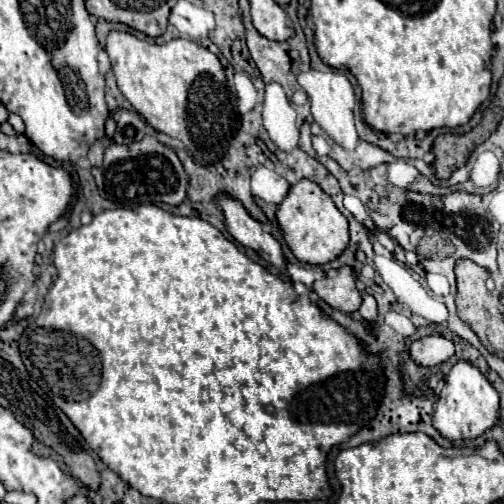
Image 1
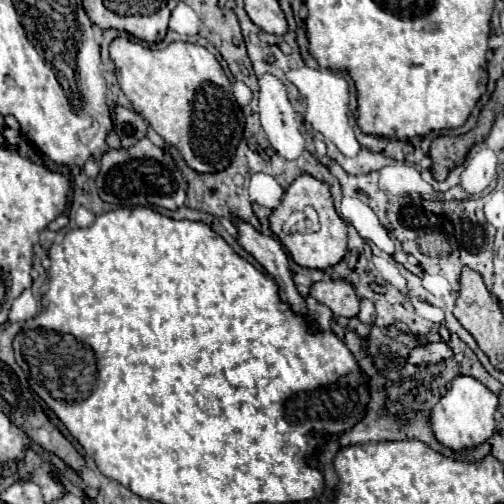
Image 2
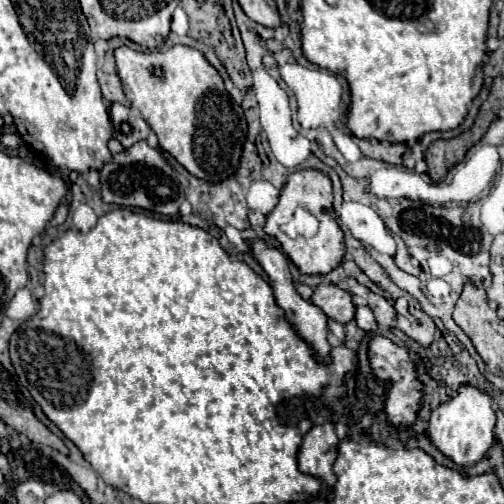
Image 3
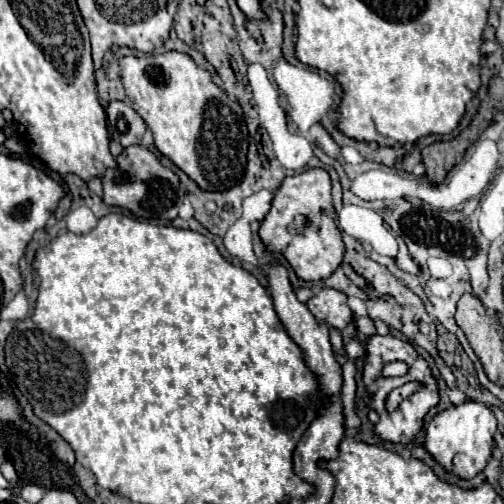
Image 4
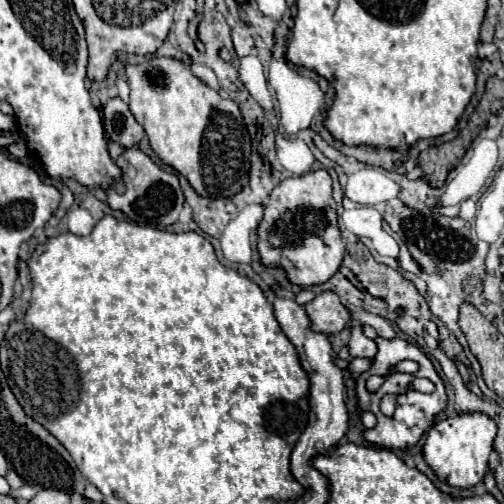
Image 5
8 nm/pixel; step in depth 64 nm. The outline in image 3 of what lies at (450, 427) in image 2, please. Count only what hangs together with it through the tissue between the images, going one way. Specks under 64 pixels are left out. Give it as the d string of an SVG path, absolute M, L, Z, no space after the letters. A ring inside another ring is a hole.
M460 386L454 398L450 398L446 404L440 404L432 412L430 426L428 426L428 438L432 446L436 446L454 464L458 464L460 468L470 468L478 464L482 458L486 458L488 450L492 448L494 424L496 424L496 412L492 410L490 396L486 396L484 392L472 386Z

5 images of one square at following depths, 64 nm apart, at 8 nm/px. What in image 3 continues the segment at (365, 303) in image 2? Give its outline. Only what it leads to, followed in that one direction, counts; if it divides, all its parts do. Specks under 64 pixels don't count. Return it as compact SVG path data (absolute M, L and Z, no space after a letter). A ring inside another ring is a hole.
M362 306L362 308L356 310L356 324L364 332L374 332L376 330L376 320L374 320L374 314L370 312L370 308Z

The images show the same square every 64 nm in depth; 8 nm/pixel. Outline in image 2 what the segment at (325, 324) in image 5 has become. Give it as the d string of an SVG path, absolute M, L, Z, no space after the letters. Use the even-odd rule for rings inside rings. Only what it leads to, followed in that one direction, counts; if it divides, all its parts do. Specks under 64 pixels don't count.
M322 280L312 284L310 296L320 304L326 304L334 316L354 318L358 314L360 300L354 294L354 288L344 280Z

